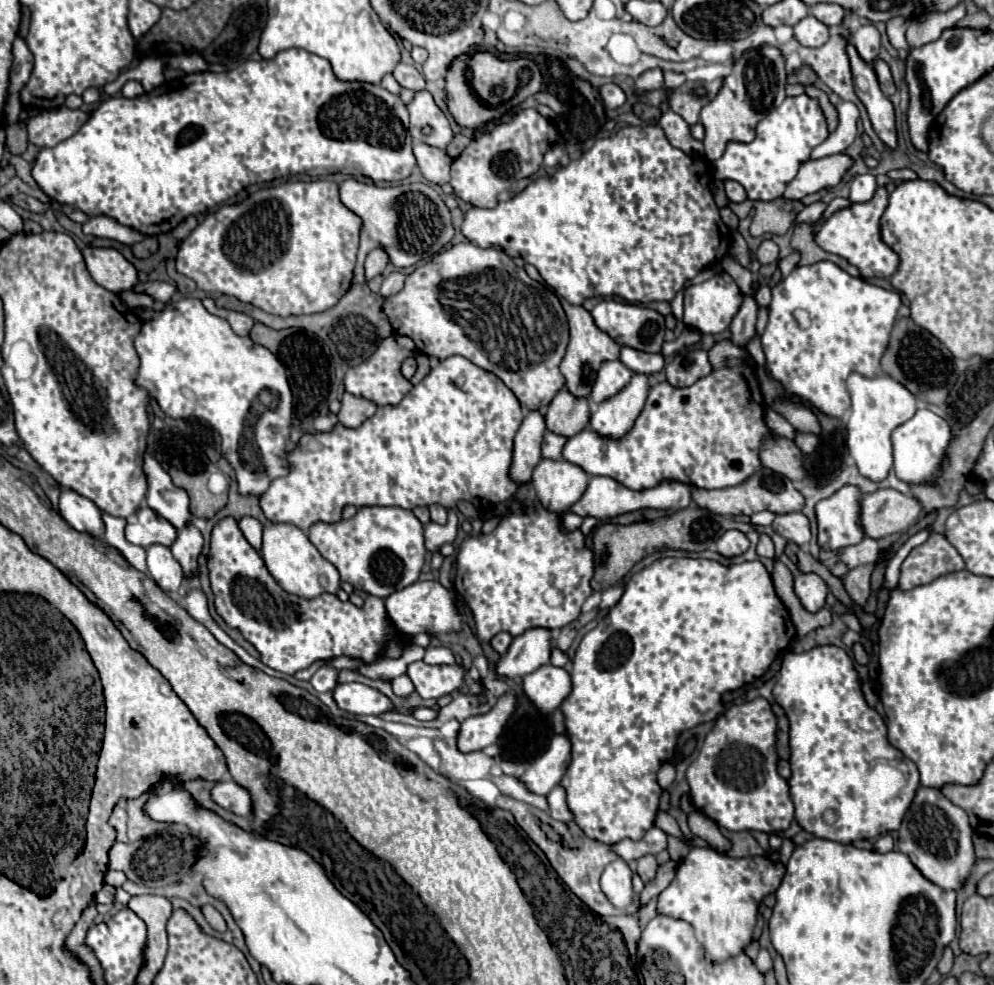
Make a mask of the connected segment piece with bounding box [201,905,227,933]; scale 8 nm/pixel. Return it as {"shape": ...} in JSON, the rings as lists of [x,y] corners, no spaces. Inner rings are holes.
{"shape":[[[204,905],[201,907],[201,911],[207,922],[214,930],[220,933],[223,933],[227,930],[227,924],[225,920],[219,911],[217,911],[217,909],[215,909],[212,905]]]}

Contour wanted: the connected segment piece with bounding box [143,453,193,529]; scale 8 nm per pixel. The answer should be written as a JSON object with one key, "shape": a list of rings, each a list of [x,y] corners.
{"shape":[[[149,453],[145,455],[143,469],[149,483],[147,501],[145,501],[147,507],[165,517],[173,527],[185,529],[187,523],[193,519],[193,515],[189,513],[187,493],[171,483],[169,473],[163,471],[163,467]]]}

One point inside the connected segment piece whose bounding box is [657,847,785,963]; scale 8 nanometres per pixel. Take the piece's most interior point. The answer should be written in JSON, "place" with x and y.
{"place":[717,895]}

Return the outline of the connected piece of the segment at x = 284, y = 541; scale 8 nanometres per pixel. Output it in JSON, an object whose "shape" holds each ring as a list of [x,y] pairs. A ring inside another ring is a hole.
{"shape":[[[267,523],[263,531],[261,555],[271,575],[287,593],[293,593],[303,599],[313,599],[321,593],[337,593],[339,589],[339,583],[341,583],[339,571],[327,559],[321,557],[321,553],[315,549],[309,537],[295,525]]]}

